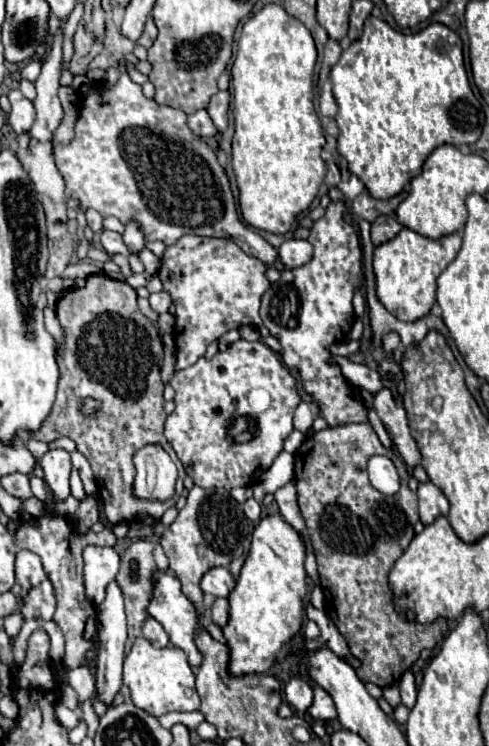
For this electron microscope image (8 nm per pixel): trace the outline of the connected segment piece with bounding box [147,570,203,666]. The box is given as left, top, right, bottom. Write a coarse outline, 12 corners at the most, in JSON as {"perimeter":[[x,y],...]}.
{"perimeter":[[157,570],[151,576],[149,616],[191,666],[203,656],[193,638],[201,628],[195,606],[179,580]]}

